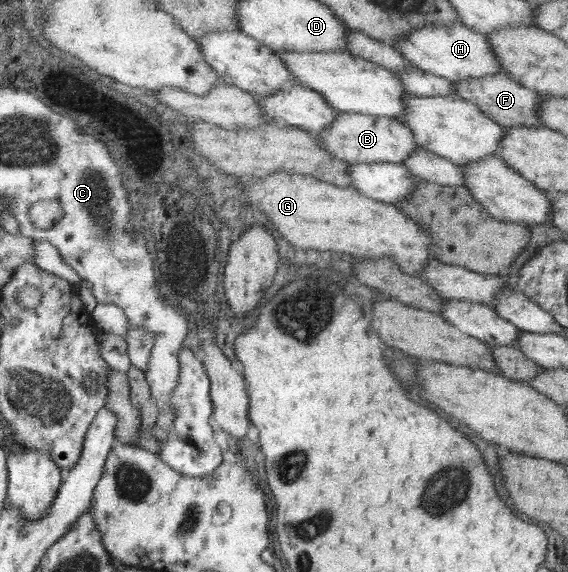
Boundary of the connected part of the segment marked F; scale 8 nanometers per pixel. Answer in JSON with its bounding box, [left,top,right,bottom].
[455,73,544,127]

